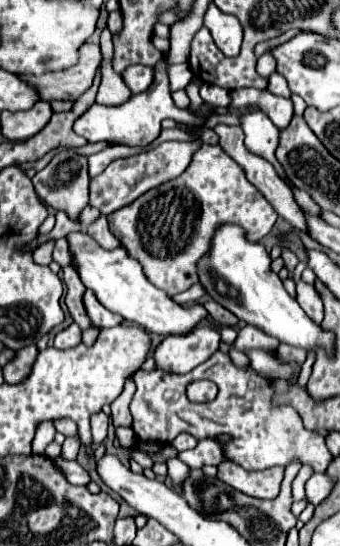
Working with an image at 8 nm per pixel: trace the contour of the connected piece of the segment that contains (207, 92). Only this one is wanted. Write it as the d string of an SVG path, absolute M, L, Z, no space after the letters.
M202 85L200 87L200 97L206 101L206 103L210 103L210 105L218 105L218 107L228 107L228 91L226 89L220 89L220 87L216 87L216 85Z

